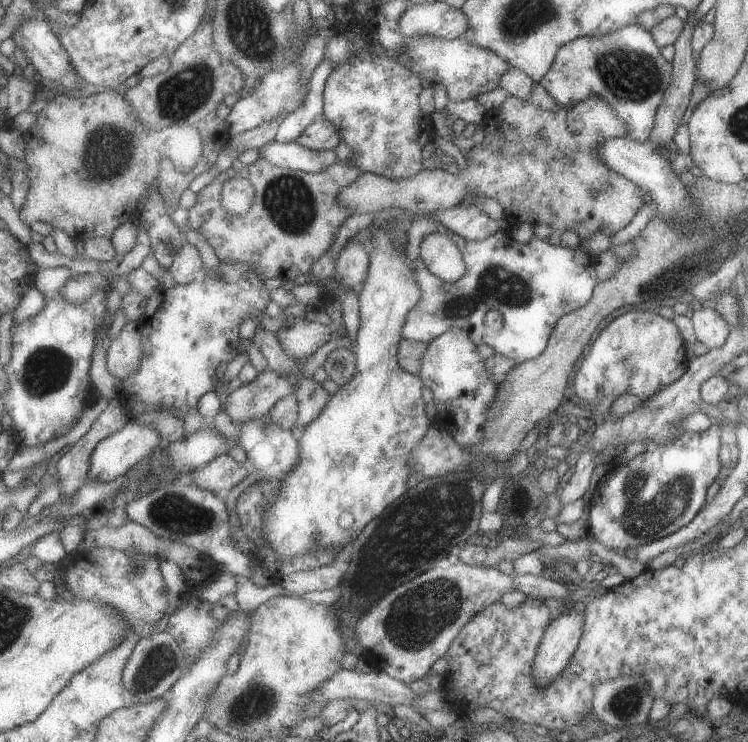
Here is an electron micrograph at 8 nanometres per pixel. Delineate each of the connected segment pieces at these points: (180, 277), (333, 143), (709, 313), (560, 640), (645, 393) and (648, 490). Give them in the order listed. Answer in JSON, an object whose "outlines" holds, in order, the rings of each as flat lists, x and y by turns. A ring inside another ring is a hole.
{"outlines":[[[190,242,184,244,183,251,175,258,169,271,179,285,191,285,203,275,204,261,197,247]],[[325,117,311,124,296,141,317,151,336,150,343,138,339,130]],[[705,304,690,317,695,339,707,349,720,348,730,334,727,324]],[[567,607,547,626,534,659,534,680,540,688,553,683,569,663,580,642,583,616]],[[631,310,611,320,605,328,601,328,597,338,591,340,589,352,585,353,573,376,573,390,583,403,595,404,596,417,603,418,608,414,611,403,622,394,635,395,641,401,650,400,685,373,687,361,684,341,672,320,662,318,652,310]],[[710,425,705,432,684,431,670,442,637,454,603,484,597,484,587,506,589,507,588,537,614,552,637,547,674,534,684,528,704,508,706,490,718,478,721,466,718,460,720,430]]]}

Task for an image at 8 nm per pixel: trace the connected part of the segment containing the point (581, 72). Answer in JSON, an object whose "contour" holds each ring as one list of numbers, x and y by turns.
{"contour":[[635,23,601,37,578,37,567,42,538,84,561,107,573,107,593,95,603,98,624,122,626,138,647,141,657,108,671,81,671,70,670,62,662,58,652,37]]}

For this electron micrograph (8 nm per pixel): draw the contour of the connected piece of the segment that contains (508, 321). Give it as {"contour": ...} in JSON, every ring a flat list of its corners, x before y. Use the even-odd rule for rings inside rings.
{"contour":[[417,212,414,222,408,224,407,227,410,242,406,250,406,258,410,260,411,271,414,271,419,287,422,288,422,298,410,311,410,314,407,314,406,324,402,331,403,339,420,341,429,345,434,342,435,338,442,337,449,330,462,329,470,335,475,345,486,344,494,350,495,354,509,358,517,365,539,357,546,349,546,343,558,319,585,306,591,299,594,287,598,282,594,270,595,258,587,256,587,252,580,246,575,250,565,248,555,236,542,240,533,237,524,244,518,244,505,231,497,232,483,241,466,240,457,232,435,221,432,214],[434,233,448,235,463,252,468,272,458,282,446,282,434,276,422,258,421,244,427,236],[493,308,499,310,503,320,499,331,489,330,485,324,485,316]]}

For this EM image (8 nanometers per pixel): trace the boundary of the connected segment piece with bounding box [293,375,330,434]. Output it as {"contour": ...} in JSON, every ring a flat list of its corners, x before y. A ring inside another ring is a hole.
{"contour":[[299,375,300,384,296,396,300,403,300,416,293,430,300,433,304,427,313,423,330,402,330,395,317,380,304,378]]}

